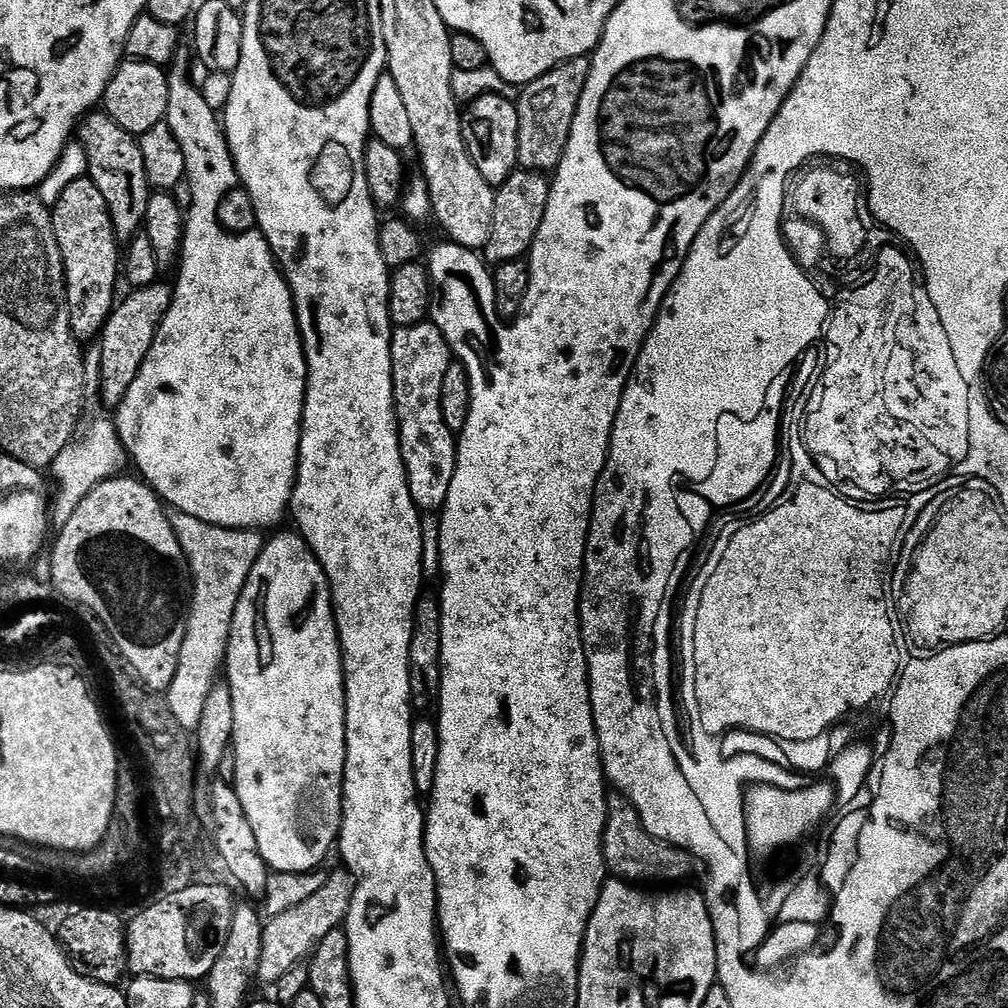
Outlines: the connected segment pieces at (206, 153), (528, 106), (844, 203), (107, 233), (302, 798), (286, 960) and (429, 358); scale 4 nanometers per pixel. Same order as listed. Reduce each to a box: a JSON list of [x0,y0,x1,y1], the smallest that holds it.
[[114,50,308,530],[515,56,592,173],[782,168,868,270],[52,178,122,342],[226,531,346,873],[259,868,356,986],[392,322,457,514]]

